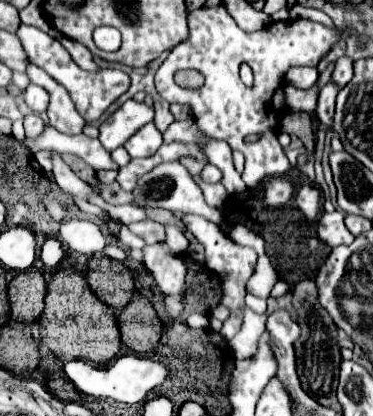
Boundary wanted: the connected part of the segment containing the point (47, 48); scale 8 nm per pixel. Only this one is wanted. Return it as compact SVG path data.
M20 25L18 37L22 41L24 51L32 59L32 63L36 63L38 67L42 67L52 79L56 79L60 85L66 87L66 91L70 93L70 97L72 97L78 113L86 121L96 121L130 87L130 77L124 71L120 71L120 69L110 69L110 67L98 69L98 71L84 71L84 69L80 69L74 63L74 59L70 57L70 53L62 47L62 43L58 39L50 37L48 33L44 33L44 31L36 29L36 27Z

